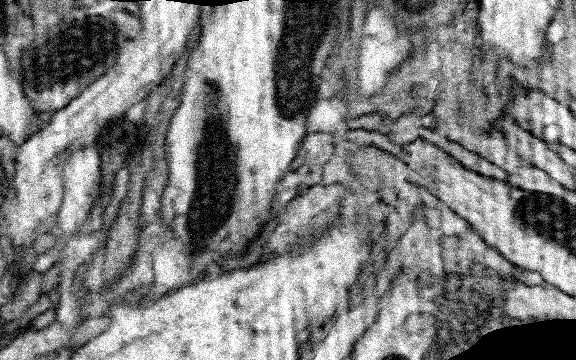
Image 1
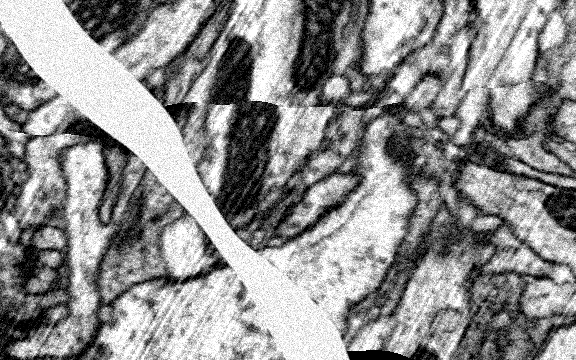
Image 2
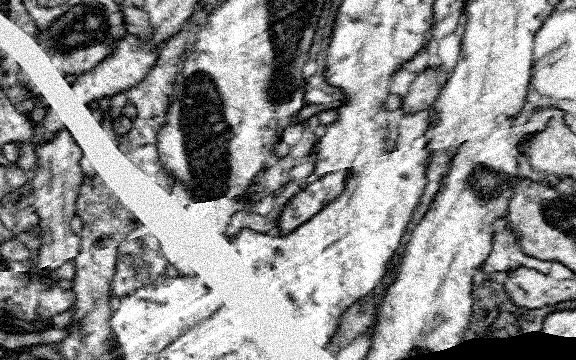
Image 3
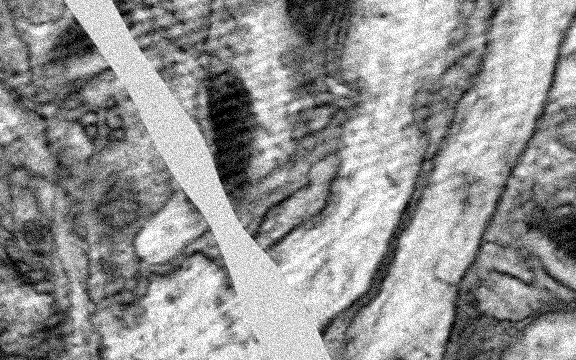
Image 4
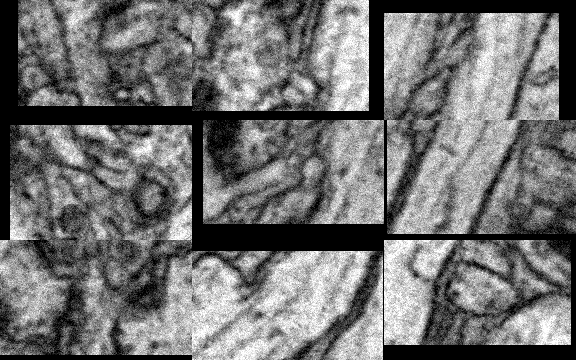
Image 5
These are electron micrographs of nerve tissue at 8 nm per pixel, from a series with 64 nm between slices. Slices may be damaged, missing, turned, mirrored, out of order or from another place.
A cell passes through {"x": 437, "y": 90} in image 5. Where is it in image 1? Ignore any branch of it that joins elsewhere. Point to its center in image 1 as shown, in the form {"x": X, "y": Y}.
{"x": 404, "y": 132}

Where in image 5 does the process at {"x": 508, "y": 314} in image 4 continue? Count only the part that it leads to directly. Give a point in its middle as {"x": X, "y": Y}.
{"x": 473, "y": 290}

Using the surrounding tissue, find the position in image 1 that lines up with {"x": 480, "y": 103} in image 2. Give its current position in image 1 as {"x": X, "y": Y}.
{"x": 457, "y": 100}

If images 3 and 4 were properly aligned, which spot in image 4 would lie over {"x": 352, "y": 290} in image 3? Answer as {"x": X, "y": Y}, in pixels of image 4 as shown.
{"x": 338, "y": 298}

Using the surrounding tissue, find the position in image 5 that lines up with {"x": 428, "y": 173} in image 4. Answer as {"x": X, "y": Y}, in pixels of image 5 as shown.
{"x": 412, "y": 177}

